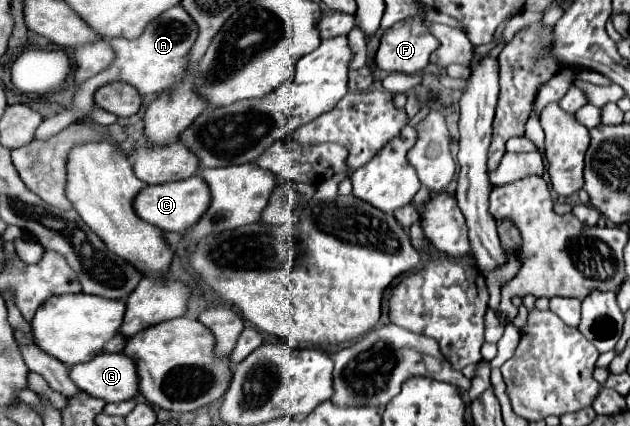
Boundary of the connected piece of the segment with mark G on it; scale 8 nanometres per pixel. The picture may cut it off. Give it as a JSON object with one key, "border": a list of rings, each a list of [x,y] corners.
{"border":[[[101,353],[87,363],[77,363],[69,369],[69,377],[81,391],[106,403],[133,399],[139,393],[135,363],[123,353]]]}

